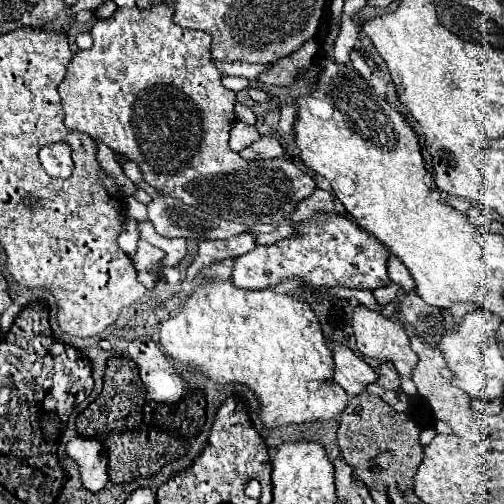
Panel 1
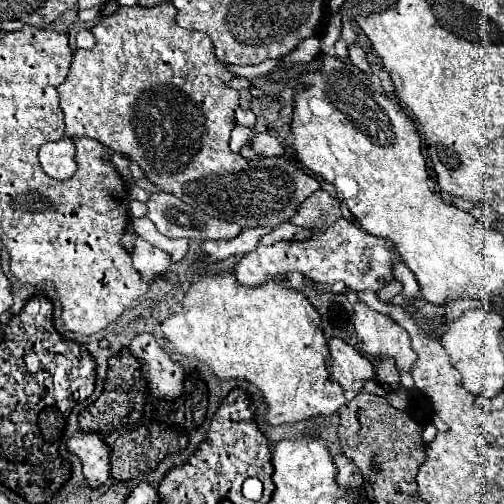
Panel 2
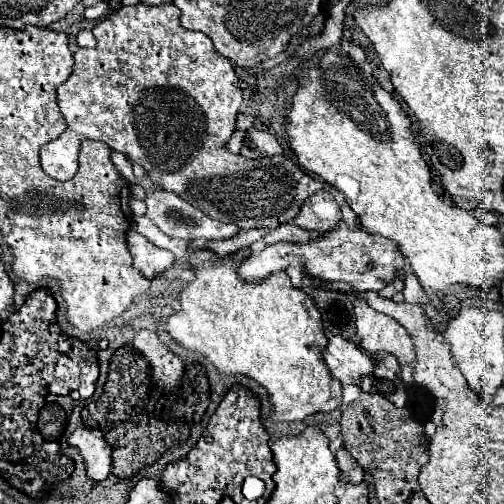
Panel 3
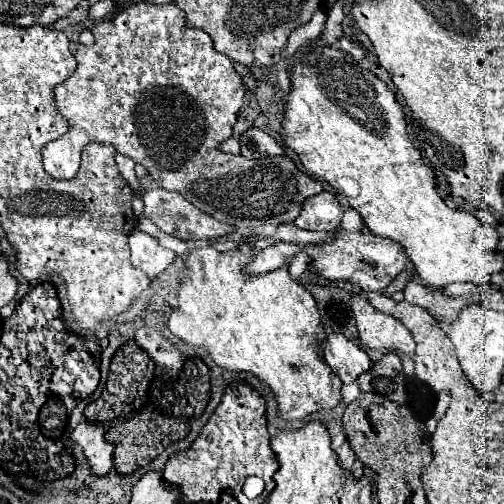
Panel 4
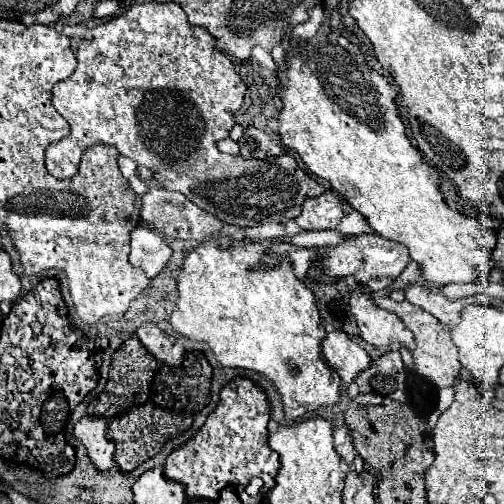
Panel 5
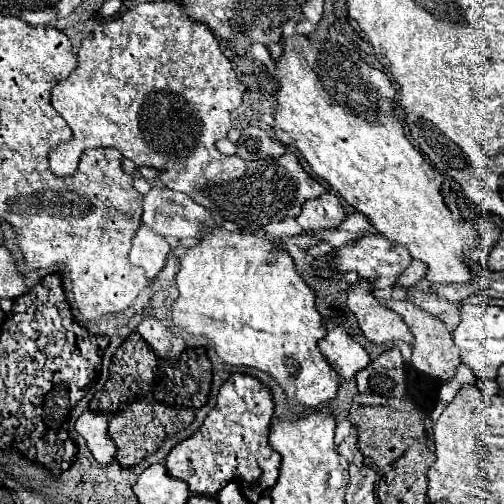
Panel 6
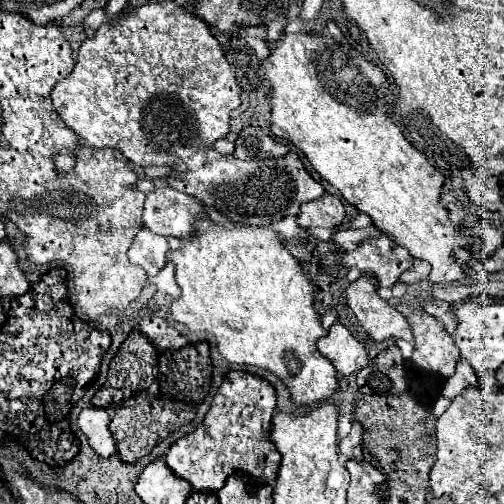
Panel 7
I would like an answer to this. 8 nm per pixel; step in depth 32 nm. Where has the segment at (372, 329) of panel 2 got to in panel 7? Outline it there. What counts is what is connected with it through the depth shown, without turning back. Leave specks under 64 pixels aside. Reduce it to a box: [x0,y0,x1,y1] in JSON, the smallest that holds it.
[346,276,412,342]

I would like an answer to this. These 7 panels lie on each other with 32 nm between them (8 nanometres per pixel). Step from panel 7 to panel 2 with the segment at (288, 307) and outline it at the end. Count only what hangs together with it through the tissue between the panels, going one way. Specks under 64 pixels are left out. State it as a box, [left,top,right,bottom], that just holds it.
[162,272,346,426]

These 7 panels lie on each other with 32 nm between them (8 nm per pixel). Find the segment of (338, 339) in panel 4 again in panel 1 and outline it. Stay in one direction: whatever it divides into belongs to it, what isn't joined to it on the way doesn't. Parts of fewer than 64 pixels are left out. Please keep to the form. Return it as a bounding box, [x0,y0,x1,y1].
[332,344,378,394]

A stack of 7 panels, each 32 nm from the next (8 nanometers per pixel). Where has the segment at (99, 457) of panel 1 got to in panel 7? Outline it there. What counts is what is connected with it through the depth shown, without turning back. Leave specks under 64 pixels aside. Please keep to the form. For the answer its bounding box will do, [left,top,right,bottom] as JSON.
[76,406,116,460]

